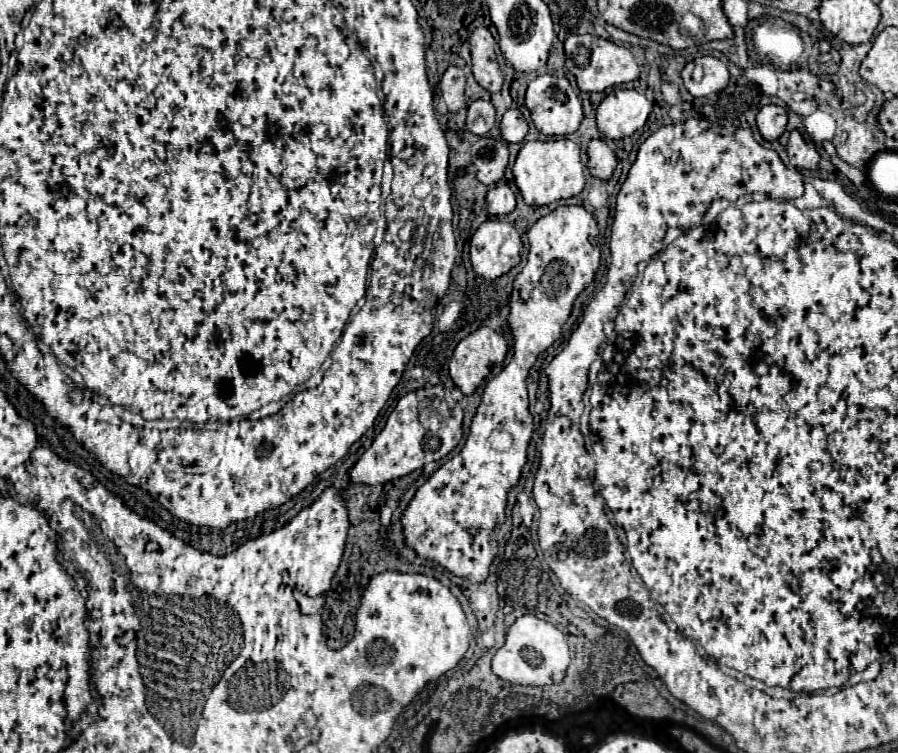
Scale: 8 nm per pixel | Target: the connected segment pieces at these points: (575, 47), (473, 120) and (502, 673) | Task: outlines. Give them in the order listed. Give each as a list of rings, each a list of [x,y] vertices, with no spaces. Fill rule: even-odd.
[[[569,35],[565,39],[565,67],[575,75],[581,91],[605,91],[613,85],[623,85],[639,79],[639,65],[633,53],[625,47],[615,45],[613,41],[595,37],[595,35]]]
[[[473,101],[467,109],[467,129],[473,135],[487,135],[495,125],[495,107],[489,101]]]
[[[535,615],[519,617],[505,639],[505,645],[493,657],[493,673],[513,685],[531,685],[543,687],[561,683],[569,665],[569,647],[565,635],[547,621],[537,619]]]

